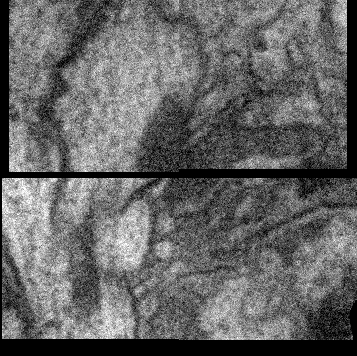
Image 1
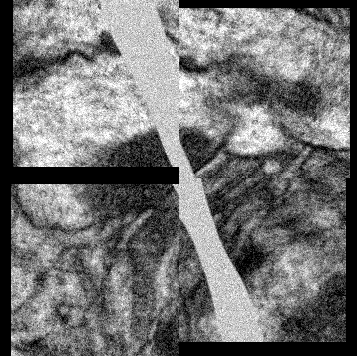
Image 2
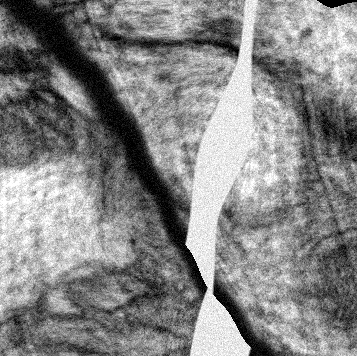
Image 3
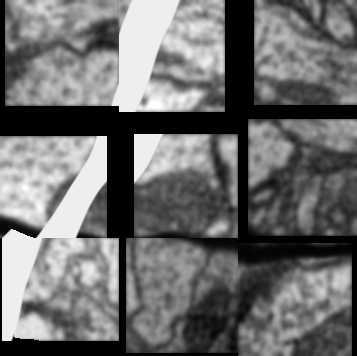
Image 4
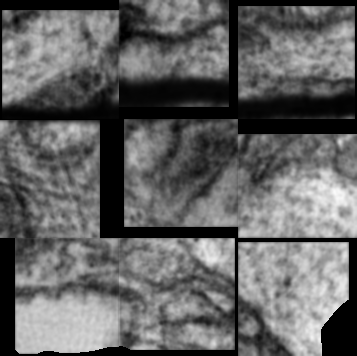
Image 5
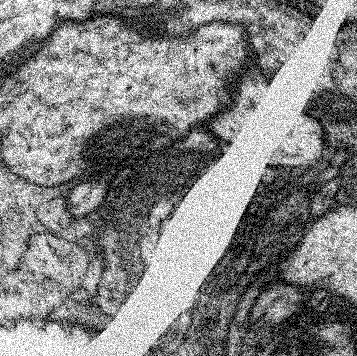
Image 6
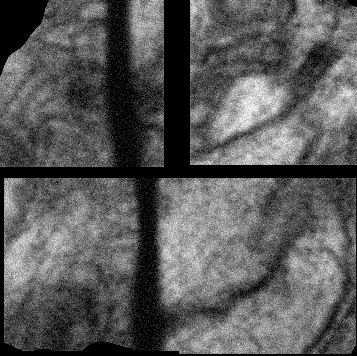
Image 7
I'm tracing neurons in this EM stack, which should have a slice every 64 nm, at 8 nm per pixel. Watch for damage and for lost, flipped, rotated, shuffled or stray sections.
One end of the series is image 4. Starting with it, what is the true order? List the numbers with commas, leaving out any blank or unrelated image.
4, 2, 1, 6, 7, 3, 5

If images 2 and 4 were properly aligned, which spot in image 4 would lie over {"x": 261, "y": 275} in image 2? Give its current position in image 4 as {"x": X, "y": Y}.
{"x": 280, "y": 301}

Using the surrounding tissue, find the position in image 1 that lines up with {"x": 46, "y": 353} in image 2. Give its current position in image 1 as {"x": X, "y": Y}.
{"x": 337, "y": 23}

